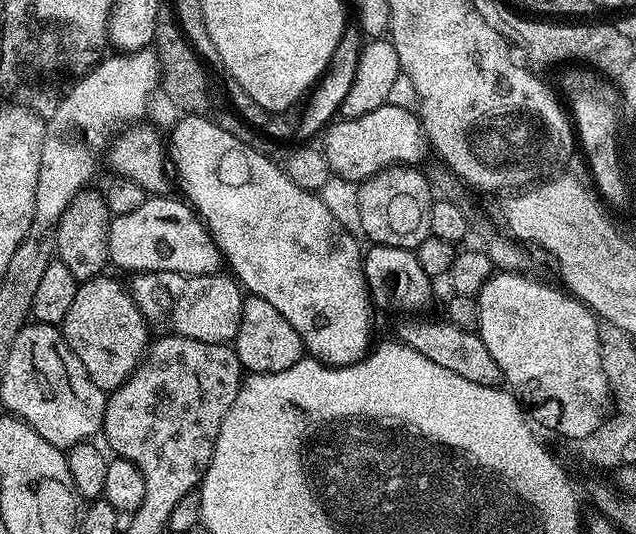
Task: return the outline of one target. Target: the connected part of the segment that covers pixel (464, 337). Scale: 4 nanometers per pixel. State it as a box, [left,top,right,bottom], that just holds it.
[398,315,503,386]

